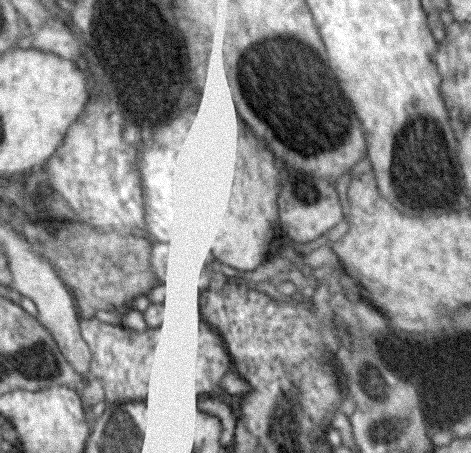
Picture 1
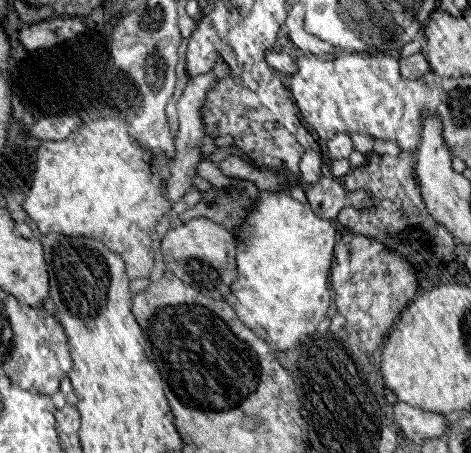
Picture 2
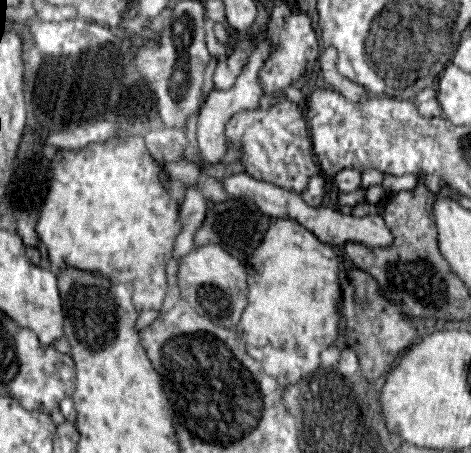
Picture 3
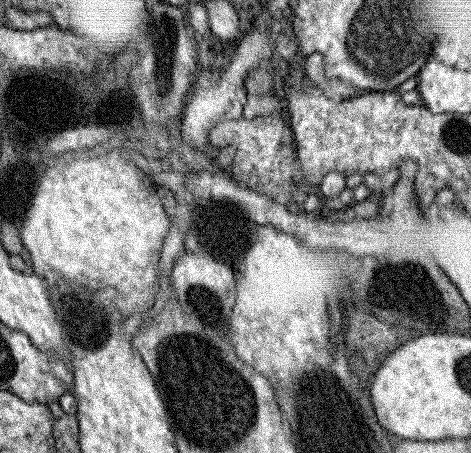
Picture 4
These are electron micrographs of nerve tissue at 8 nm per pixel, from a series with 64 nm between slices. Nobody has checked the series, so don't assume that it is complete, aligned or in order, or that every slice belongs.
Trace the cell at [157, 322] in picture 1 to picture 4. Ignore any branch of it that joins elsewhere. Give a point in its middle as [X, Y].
[333, 183]

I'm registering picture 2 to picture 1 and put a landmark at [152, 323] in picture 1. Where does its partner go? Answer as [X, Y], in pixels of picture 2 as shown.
[342, 136]

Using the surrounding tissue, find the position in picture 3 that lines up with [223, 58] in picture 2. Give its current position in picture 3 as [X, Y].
[250, 84]

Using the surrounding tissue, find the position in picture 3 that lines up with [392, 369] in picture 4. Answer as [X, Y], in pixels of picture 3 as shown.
[401, 371]

